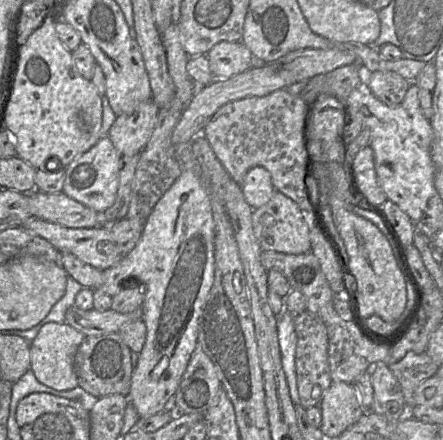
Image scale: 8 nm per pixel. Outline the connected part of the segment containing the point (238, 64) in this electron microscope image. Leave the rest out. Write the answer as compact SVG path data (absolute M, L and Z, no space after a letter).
M242 41L217 43L206 54L214 79L226 79L253 67L254 56Z

